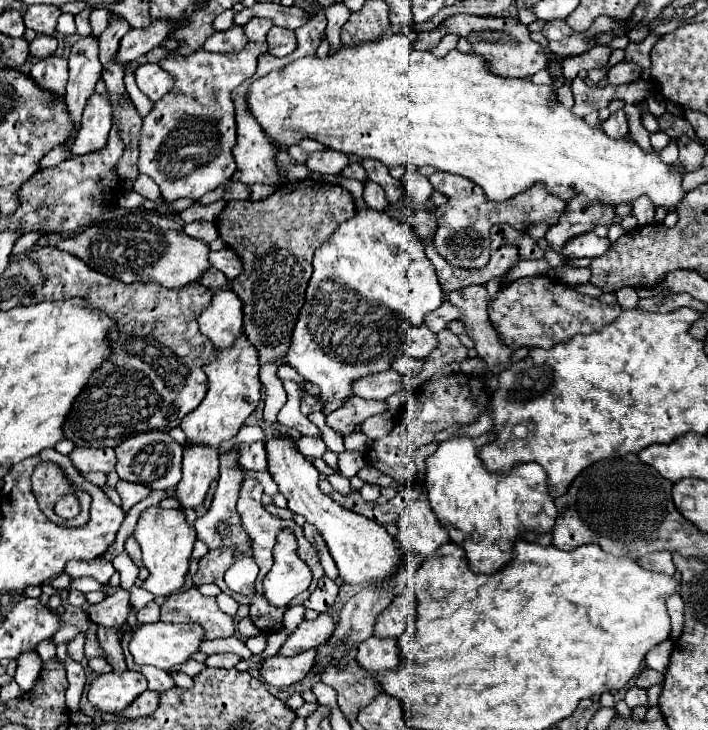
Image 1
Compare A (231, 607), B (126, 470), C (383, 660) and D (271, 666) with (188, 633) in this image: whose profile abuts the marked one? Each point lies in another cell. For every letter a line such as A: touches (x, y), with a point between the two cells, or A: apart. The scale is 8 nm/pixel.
A: apart
B: apart
C: apart
D: apart

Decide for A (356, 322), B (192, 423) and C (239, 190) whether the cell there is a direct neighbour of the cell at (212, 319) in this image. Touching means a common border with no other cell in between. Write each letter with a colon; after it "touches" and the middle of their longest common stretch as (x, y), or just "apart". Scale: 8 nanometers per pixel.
A: apart
B: touches (230, 344)
C: apart

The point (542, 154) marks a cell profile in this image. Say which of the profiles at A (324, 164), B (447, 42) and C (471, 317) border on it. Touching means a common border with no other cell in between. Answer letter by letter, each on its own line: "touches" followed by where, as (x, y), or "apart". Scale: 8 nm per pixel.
A: touches (340, 152)
B: touches (440, 56)
C: apart

